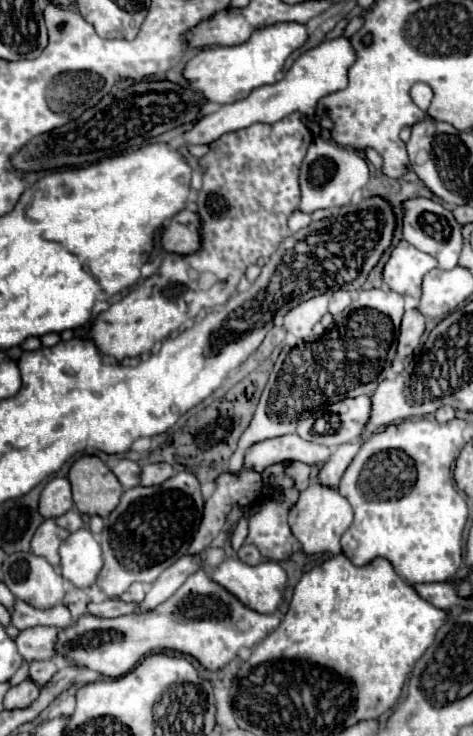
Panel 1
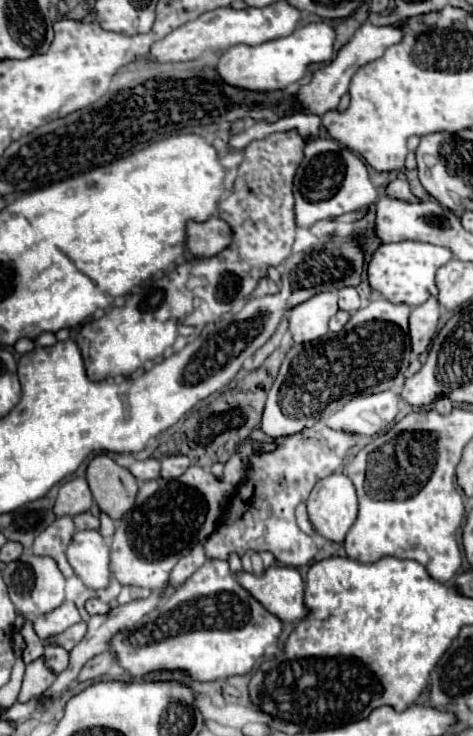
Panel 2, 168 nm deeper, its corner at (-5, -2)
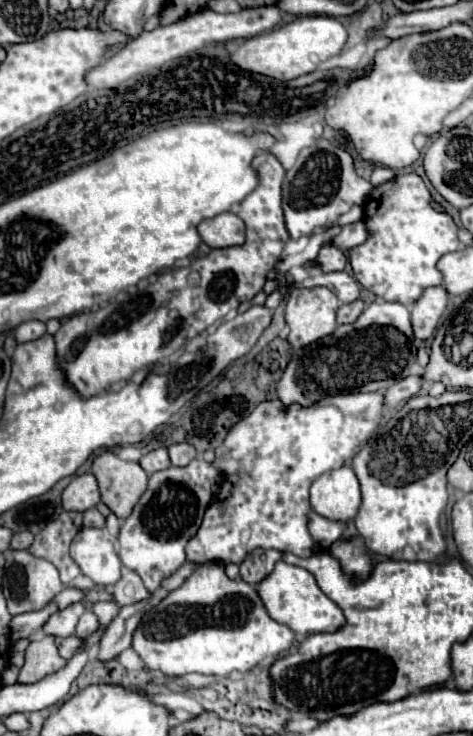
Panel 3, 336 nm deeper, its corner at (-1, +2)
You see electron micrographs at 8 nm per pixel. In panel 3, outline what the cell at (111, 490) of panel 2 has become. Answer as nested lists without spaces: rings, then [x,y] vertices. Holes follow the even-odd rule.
[[[103,452],[93,462],[93,474],[99,480],[101,500],[117,514],[127,518],[135,508],[135,502],[147,490],[147,472],[139,462],[125,462],[113,452]]]

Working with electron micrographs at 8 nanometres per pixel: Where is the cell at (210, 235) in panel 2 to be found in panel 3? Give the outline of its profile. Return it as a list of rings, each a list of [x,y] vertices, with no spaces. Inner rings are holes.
[[[223,212],[215,218],[207,218],[197,226],[201,238],[211,248],[239,246],[245,242],[245,222],[235,212]]]

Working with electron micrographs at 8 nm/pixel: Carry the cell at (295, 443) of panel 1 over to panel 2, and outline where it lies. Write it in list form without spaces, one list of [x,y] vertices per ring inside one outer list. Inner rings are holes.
[[[243,442],[243,446],[239,446],[227,460],[223,480],[217,480],[211,472],[199,466],[189,466],[179,478],[143,482],[133,508],[115,522],[117,528],[111,542],[111,576],[121,586],[143,586],[149,590],[163,588],[179,558],[183,558],[191,546],[215,532],[219,522],[219,502],[231,496],[235,484],[245,478],[251,466],[251,456],[271,452],[275,448],[277,442]]]

